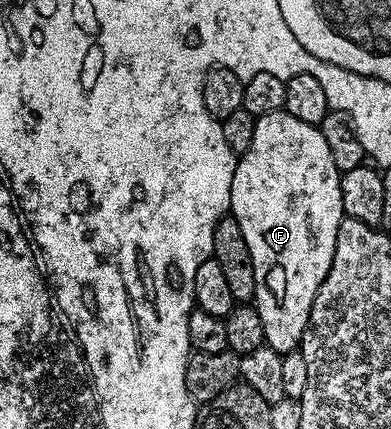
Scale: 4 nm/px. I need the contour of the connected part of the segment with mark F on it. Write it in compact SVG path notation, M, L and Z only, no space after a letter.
M285 110L259 116L250 149L237 158L230 215L238 221L242 237L246 237L246 245L250 245L256 282L254 306L262 317L264 342L275 351L287 353L299 348L300 339L308 327L314 297L322 281L326 281L326 273L330 273L334 245L338 241L338 225L346 218L340 188L341 174L338 165L334 165L330 145L326 145L326 137L322 137L319 126L298 121L298 117Z

